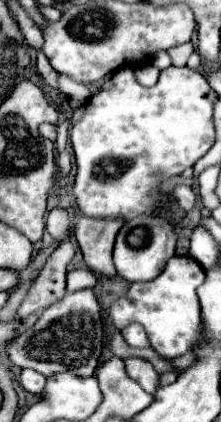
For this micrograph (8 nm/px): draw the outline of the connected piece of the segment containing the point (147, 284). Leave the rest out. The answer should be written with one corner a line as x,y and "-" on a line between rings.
175,255
167,261
163,273
151,281
137,281
129,287
127,295
117,299
109,307
109,315
117,329
129,323
141,323
151,347
167,357
175,359
185,355
187,351
195,349
199,343
205,341
203,335
203,319
201,319
201,305
197,297
197,289
205,283
205,269
189,255

